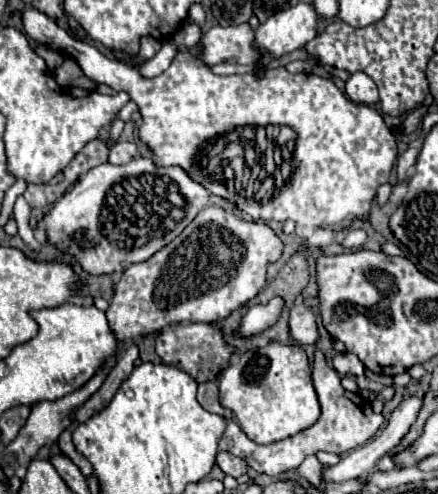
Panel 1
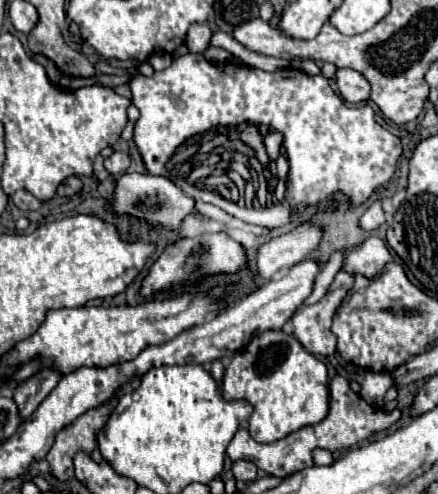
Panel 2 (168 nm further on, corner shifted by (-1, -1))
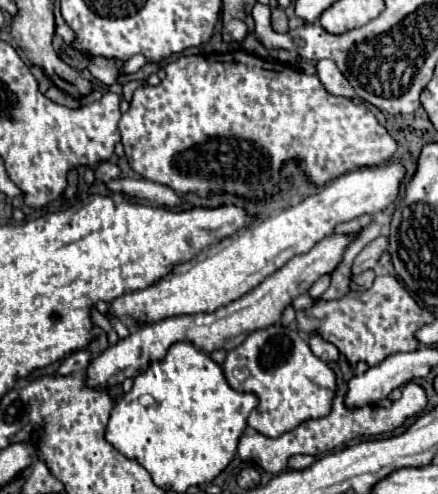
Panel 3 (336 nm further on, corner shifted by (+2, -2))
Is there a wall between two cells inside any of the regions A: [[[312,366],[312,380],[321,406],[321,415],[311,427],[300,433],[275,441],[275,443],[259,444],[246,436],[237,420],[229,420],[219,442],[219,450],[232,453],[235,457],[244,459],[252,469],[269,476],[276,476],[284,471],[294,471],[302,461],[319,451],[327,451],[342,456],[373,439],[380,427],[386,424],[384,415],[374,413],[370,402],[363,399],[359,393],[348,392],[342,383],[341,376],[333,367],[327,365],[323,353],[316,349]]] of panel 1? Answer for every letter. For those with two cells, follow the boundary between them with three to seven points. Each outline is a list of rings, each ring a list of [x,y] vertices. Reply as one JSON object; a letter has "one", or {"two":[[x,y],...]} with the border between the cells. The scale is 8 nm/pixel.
{"A":"one"}

